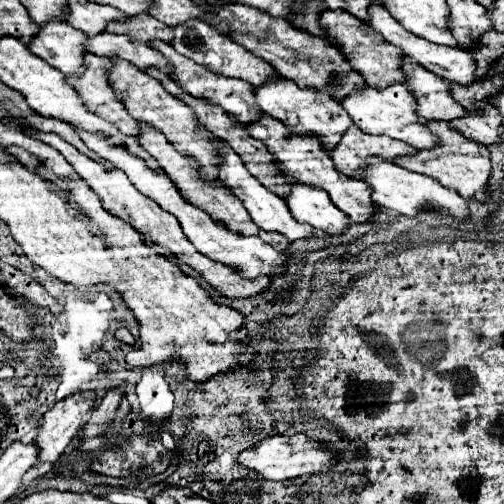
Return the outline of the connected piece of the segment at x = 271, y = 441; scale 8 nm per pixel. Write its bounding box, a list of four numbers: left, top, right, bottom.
[239,434,335,480]

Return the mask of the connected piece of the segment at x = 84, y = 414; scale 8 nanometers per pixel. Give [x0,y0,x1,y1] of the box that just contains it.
[35,390,97,466]

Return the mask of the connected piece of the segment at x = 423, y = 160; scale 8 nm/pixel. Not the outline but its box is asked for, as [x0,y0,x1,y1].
[393,122,491,200]

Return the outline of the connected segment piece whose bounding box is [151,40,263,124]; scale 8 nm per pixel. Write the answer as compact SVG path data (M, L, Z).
M153 40L151 48L155 48L157 52L161 52L161 54L169 60L169 64L171 64L171 68L173 68L173 72L171 72L169 76L171 76L171 78L181 86L181 88L185 88L185 92L189 92L191 96L209 98L211 102L219 104L227 114L231 114L231 116L239 118L239 122L241 122L241 124L255 122L255 120L257 120L257 116L261 116L261 114L263 114L263 112L261 112L261 108L257 108L257 104L255 104L255 100L253 100L253 92L251 92L251 88L249 88L251 84L247 84L245 80L219 76L219 74L215 74L215 72L207 70L205 66L195 64L191 58L181 56L181 54L179 54L179 52L175 52L169 44L165 44L163 40Z

